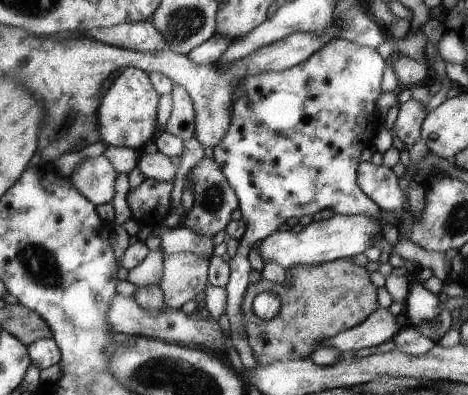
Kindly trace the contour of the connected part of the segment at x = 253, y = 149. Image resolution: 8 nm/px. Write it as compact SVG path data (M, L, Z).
M332 38L309 59L287 70L260 72L248 75L235 89L232 99L232 122L222 142L214 148L214 160L227 177L233 192L238 196L238 206L246 224L246 231L238 240L238 250L230 260L230 279L226 286L231 342L240 355L243 366L254 370L258 364L254 351L246 337L242 315L243 293L249 282L251 263L248 259L251 247L279 231L289 218L301 218L307 214L331 208L342 215L364 214L376 217L379 205L368 197L358 185L358 167L361 152L373 147L379 122L375 122L375 102L381 96L381 76L385 60L377 50L351 41Z

